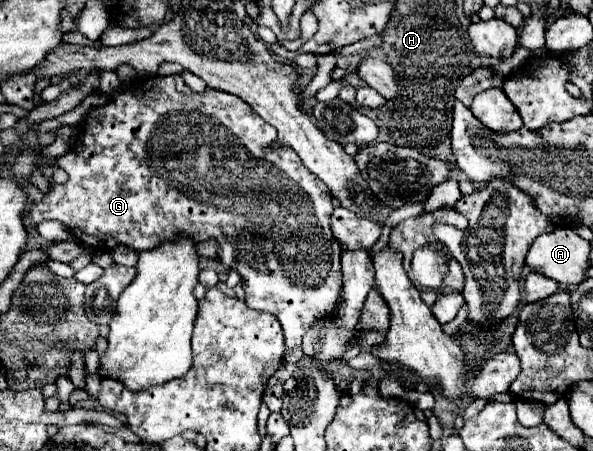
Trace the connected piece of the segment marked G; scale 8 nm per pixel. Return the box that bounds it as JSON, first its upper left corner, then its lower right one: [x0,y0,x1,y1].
[28,74,342,348]

